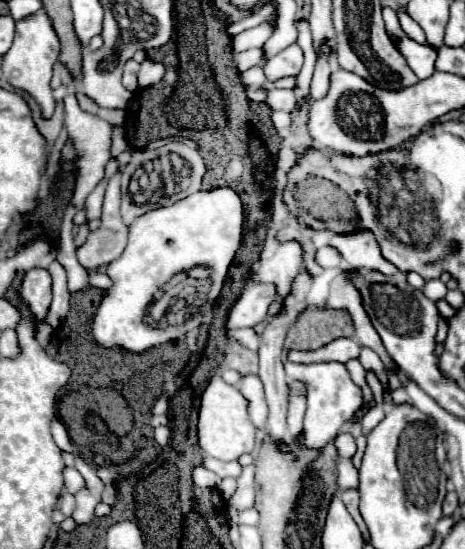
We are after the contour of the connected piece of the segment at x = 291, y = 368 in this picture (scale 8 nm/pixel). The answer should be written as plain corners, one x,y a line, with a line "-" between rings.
326,361
326,363
286,363
286,373
290,379
300,379
306,387
306,417
304,417
304,443
308,449
324,449
330,439
338,435
344,423
352,419
352,415
364,405
362,389
350,379
350,373
344,363

